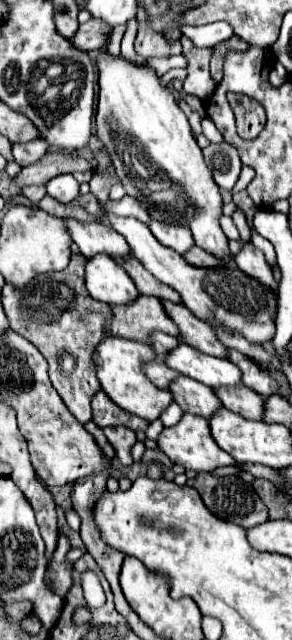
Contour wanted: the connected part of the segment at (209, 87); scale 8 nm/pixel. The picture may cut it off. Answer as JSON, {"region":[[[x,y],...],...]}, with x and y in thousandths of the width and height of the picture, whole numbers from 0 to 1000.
{"region":[[[620,56],[627,88],[647,94],[647,147],[682,153],[716,153],[736,141],[736,128],[716,119],[716,94],[729,88],[729,75],[675,75],[647,59]]]}

